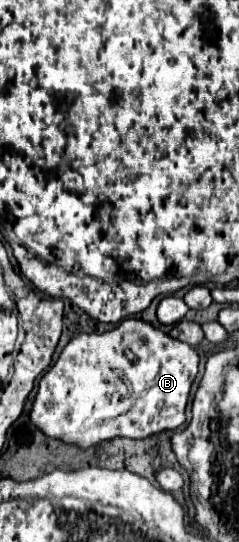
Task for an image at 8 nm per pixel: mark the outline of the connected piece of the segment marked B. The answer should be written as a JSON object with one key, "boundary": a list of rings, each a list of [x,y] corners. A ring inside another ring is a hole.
{"boundary":[[[128,318],[128,320],[124,320],[120,326],[116,326],[110,332],[104,332],[104,334],[78,334],[76,338],[72,338],[66,344],[66,348],[62,350],[62,354],[56,360],[56,364],[40,378],[38,394],[36,394],[36,398],[32,402],[32,410],[30,410],[30,422],[44,436],[56,438],[56,440],[60,440],[64,444],[70,444],[70,446],[76,446],[80,450],[86,450],[86,448],[102,444],[102,442],[110,442],[114,438],[140,440],[140,438],[148,438],[152,434],[164,432],[164,430],[176,430],[178,426],[182,426],[186,422],[186,414],[184,412],[186,412],[186,404],[188,404],[188,396],[190,396],[190,388],[192,388],[194,378],[196,378],[196,372],[198,372],[198,354],[196,354],[196,350],[190,344],[174,340],[172,336],[168,336],[162,330],[154,328],[150,322],[144,322],[144,320],[138,320],[138,318]]]}

